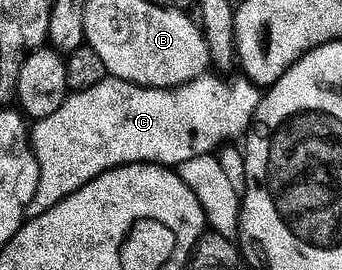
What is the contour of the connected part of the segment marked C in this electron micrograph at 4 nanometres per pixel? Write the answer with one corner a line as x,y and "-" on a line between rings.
106,78
94,88
70,95
55,114
32,125
31,143
41,177
37,193
27,205
28,215
47,214
59,201
110,168
128,164
180,166
196,156
216,153
216,148
232,136
240,137
250,127
254,105
245,104
244,94
232,92
224,79
211,79
177,88
141,88

